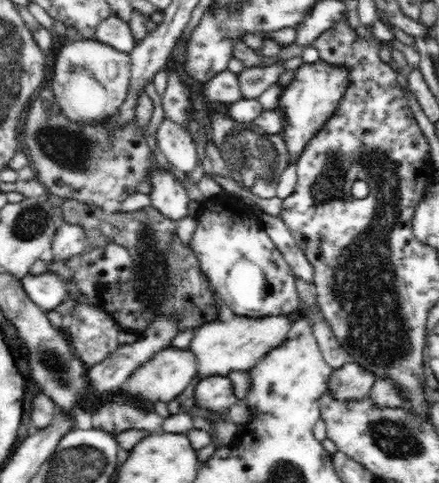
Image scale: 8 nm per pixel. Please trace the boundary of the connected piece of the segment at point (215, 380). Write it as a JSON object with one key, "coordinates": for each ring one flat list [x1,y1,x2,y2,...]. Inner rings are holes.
{"coordinates":[[206,376,194,390,197,391,198,405,212,411,229,411,238,403,232,381,227,376]]}

